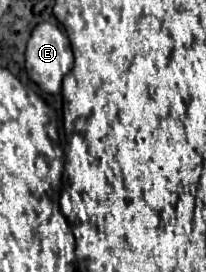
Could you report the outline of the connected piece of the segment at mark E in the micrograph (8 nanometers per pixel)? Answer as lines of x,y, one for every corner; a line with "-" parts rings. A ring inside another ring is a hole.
41,22
31,32
25,52
25,68
29,78
47,94
57,94
65,74
73,68
73,52
69,38
49,22

